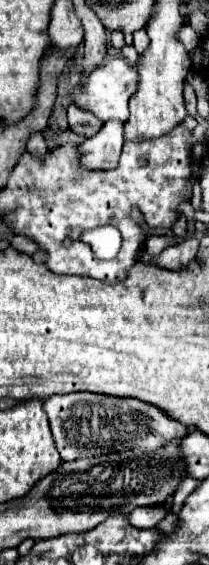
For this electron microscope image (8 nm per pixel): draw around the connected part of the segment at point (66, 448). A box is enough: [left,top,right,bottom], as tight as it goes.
[42,392,186,460]

